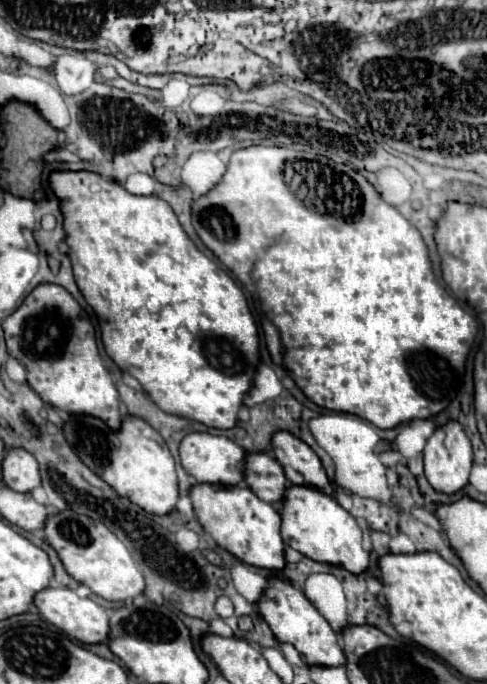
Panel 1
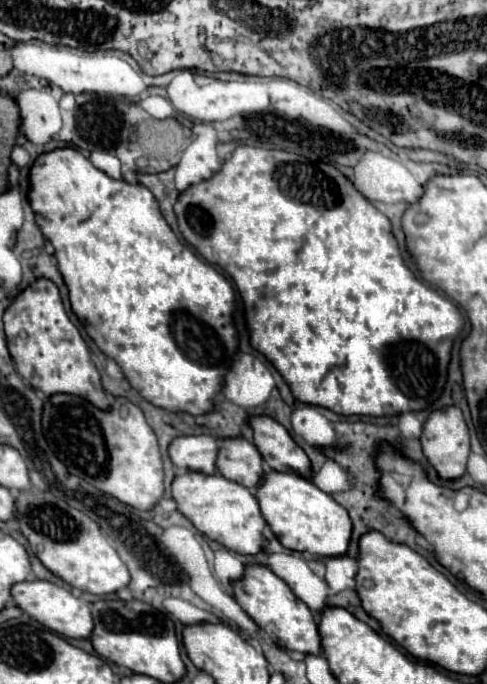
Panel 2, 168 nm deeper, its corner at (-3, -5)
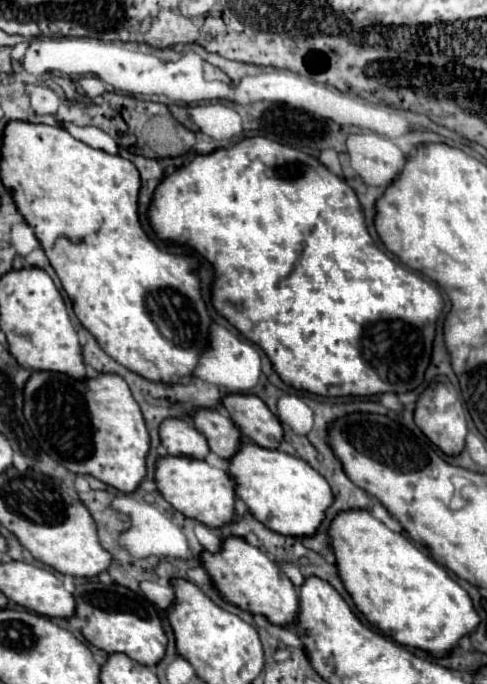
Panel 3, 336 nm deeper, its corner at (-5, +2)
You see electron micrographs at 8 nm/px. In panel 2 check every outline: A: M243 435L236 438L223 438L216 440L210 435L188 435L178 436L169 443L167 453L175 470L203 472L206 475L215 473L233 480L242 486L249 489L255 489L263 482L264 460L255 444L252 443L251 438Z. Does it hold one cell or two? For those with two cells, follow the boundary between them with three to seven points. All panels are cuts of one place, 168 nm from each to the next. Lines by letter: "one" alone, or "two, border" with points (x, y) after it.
A: two, border (219, 442), (215, 459), (216, 472)

